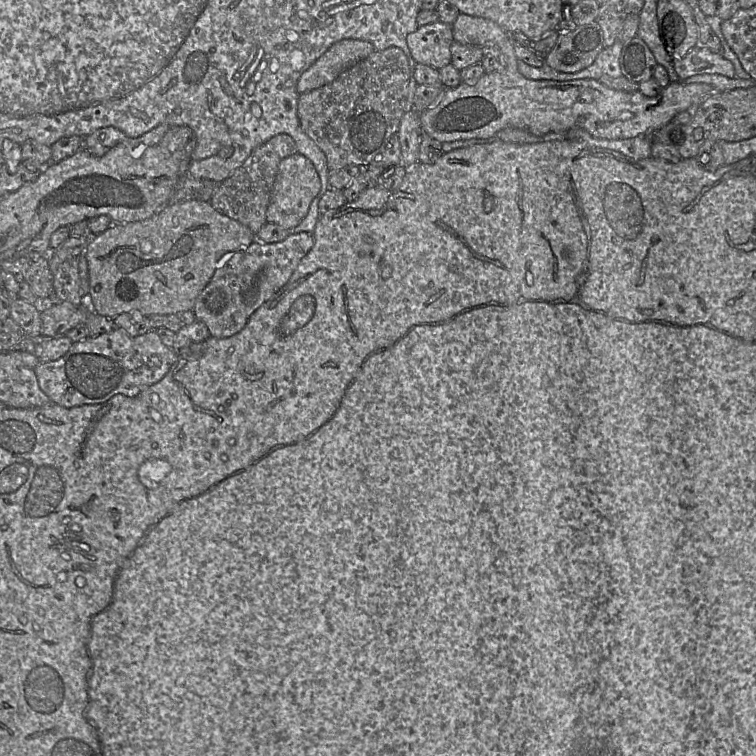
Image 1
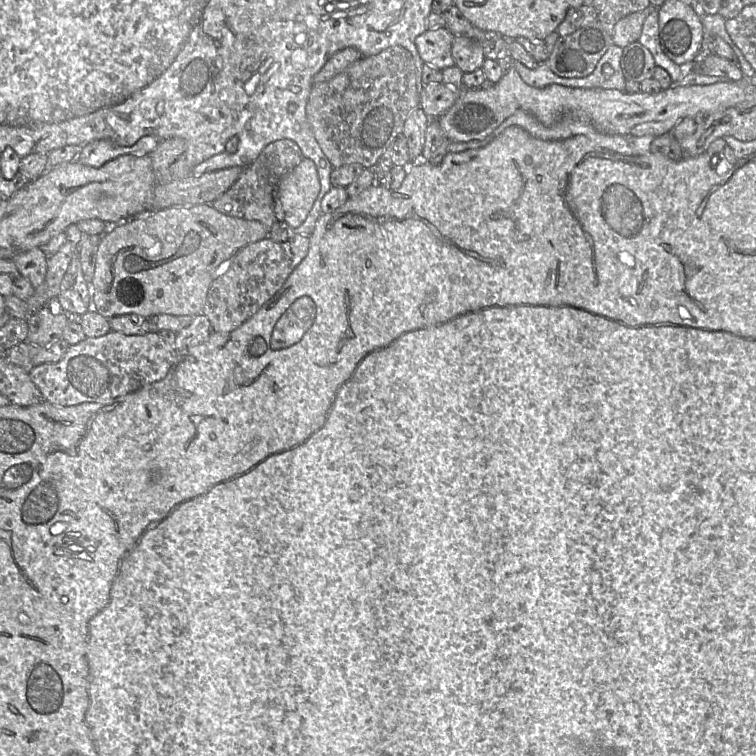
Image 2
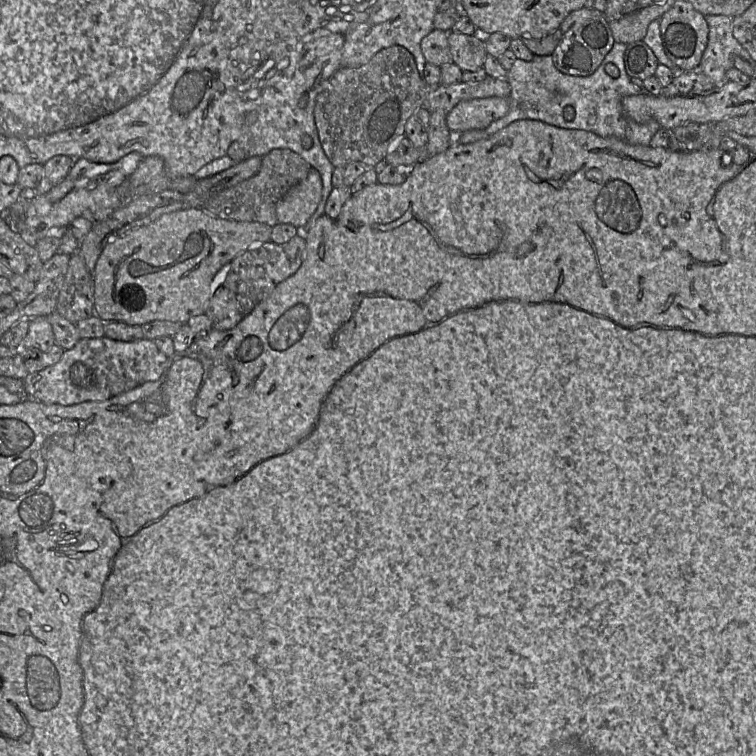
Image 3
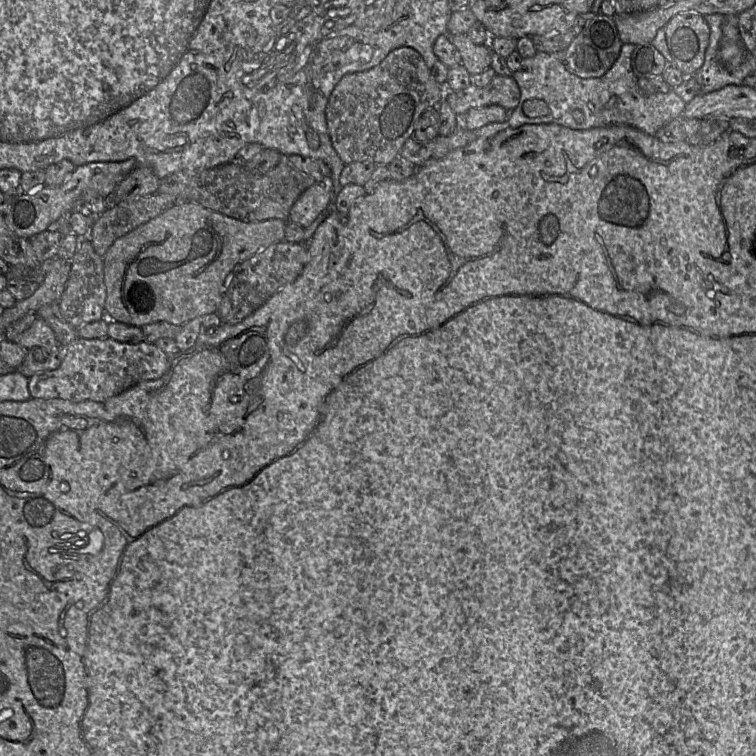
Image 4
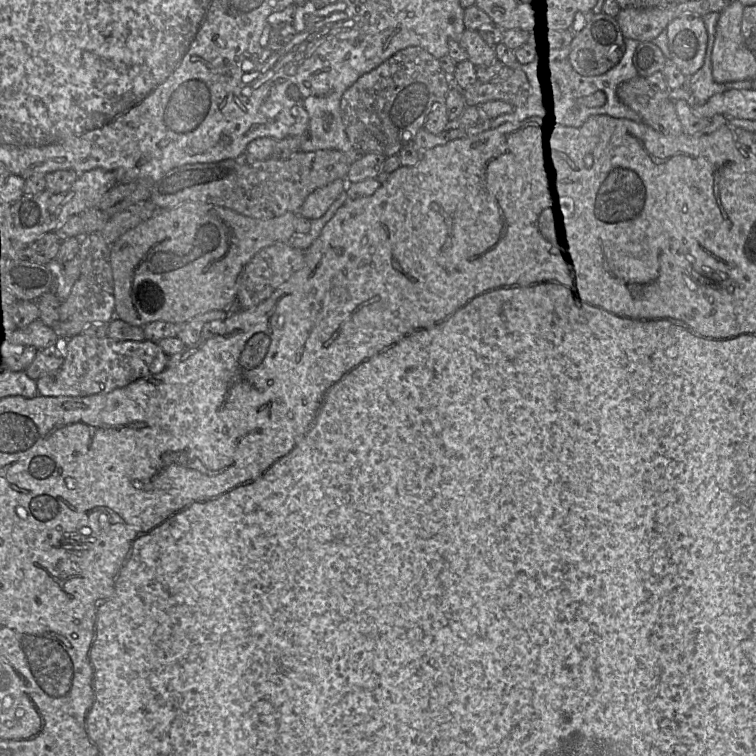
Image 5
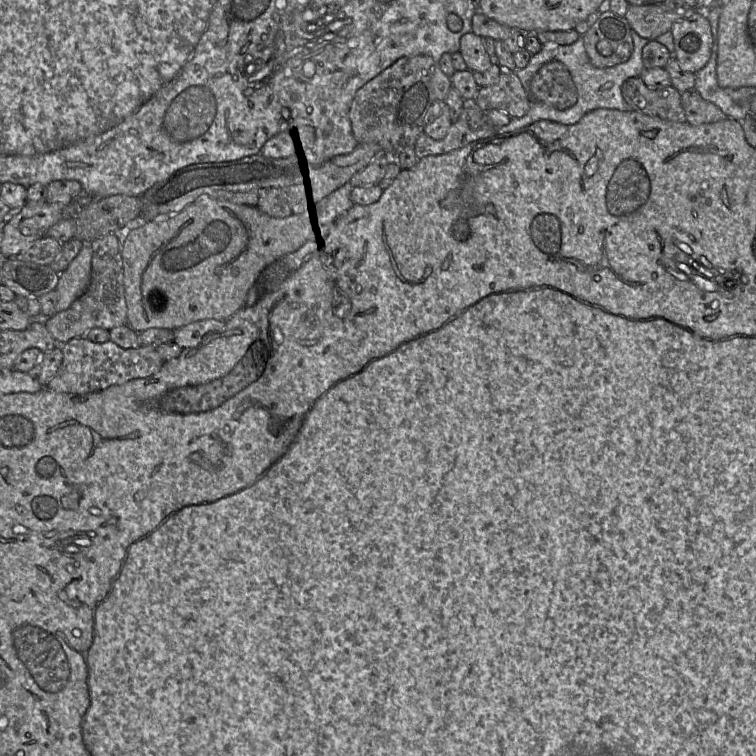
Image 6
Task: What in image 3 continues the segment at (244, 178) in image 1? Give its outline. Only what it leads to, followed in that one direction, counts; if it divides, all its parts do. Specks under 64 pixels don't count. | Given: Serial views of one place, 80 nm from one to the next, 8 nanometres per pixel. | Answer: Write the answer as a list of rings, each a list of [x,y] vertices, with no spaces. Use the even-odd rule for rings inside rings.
[[[274,149],[262,157],[259,171],[251,178],[212,195],[203,207],[221,219],[258,222],[271,227],[278,224],[276,206],[290,188],[304,180],[311,165],[299,154],[289,149]]]

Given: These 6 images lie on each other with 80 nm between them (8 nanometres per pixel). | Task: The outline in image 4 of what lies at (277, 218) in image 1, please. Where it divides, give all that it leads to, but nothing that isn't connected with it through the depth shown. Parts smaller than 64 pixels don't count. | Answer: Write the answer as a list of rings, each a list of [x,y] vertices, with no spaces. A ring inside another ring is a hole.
[[[332,179],[323,180],[307,188],[291,206],[286,222],[302,228],[309,226],[329,204],[332,191]]]

